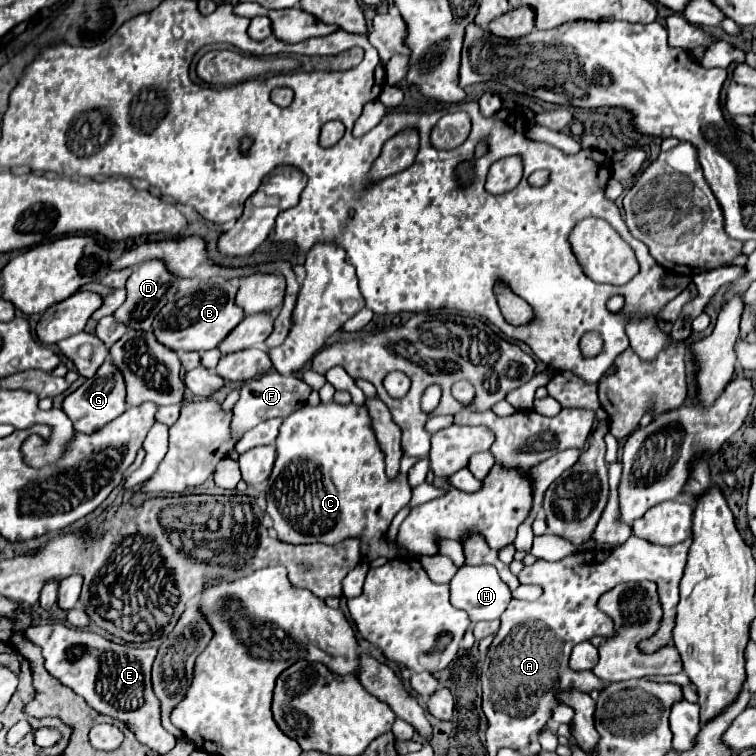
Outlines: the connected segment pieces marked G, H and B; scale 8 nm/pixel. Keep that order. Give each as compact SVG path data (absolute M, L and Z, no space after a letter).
M106 359L106 363L100 365L100 369L96 371L96 375L92 379L86 379L76 391L72 391L70 395L64 397L62 409L72 419L74 429L78 433L94 433L126 411L124 395L126 395L126 387L124 387L120 371L110 359Z
M476 565L476 567L460 567L458 573L454 575L454 579L450 581L450 601L456 609L462 609L468 613L470 621L482 621L482 619L498 619L508 603L512 599L512 593L508 589L508 585L500 579L496 567L492 565Z
M218 281L218 283L212 283L212 285L210 283L208 285L192 285L188 289L180 289L176 293L174 307L168 311L166 317L162 317L154 325L156 339L172 351L208 351L208 349L216 349L220 345L220 341L224 339L224 335L228 335L228 331L232 331L232 327L236 327L236 323L240 323L240 319L244 319L244 311L240 311L240 307L234 303L234 295L236 295L236 287L230 281Z

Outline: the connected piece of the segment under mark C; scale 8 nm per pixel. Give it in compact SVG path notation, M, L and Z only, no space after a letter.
M320 403L316 407L304 405L292 415L288 415L280 427L276 437L276 461L272 473L266 481L266 513L274 521L276 537L284 543L326 543L336 545L352 535L360 535L364 539L364 557L366 561L374 561L376 557L406 557L396 543L388 543L384 547L384 531L388 531L394 515L410 501L412 489L404 475L396 479L386 479L384 473L384 453L376 443L374 433L370 431L368 411L354 403Z

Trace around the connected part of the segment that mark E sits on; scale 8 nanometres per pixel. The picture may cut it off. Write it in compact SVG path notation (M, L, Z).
M62 623L34 625L24 631L24 637L42 649L44 667L60 683L84 697L92 709L110 715L128 725L136 739L160 755L166 755L176 745L176 737L160 723L160 701L152 691L150 671L156 657L156 647L134 649L104 639L86 629L66 627Z

